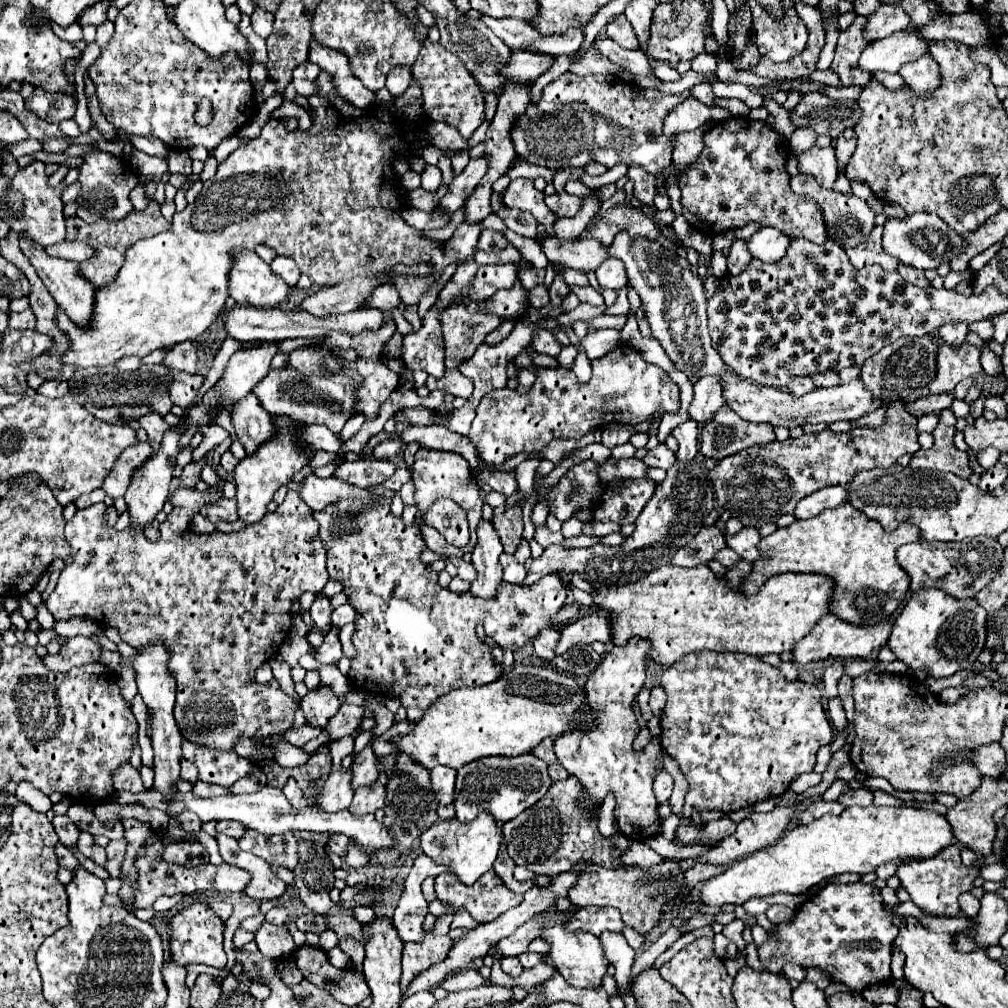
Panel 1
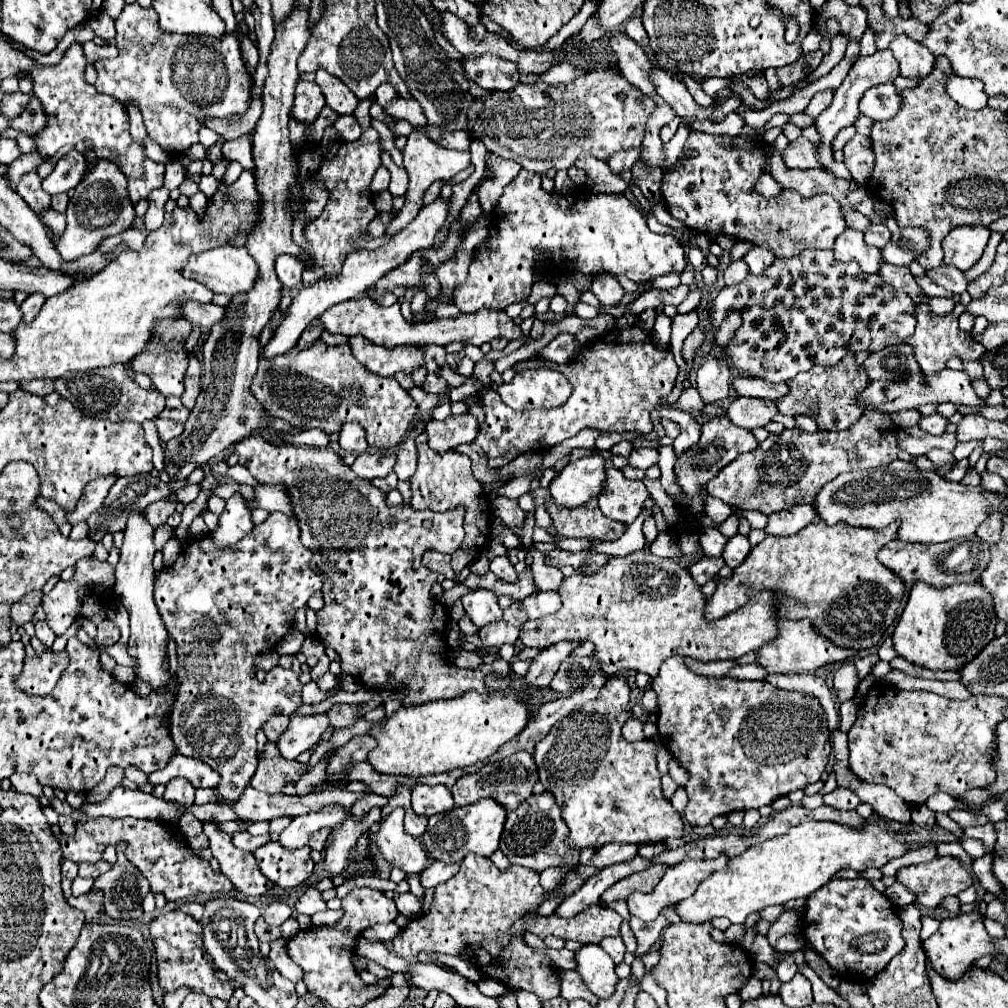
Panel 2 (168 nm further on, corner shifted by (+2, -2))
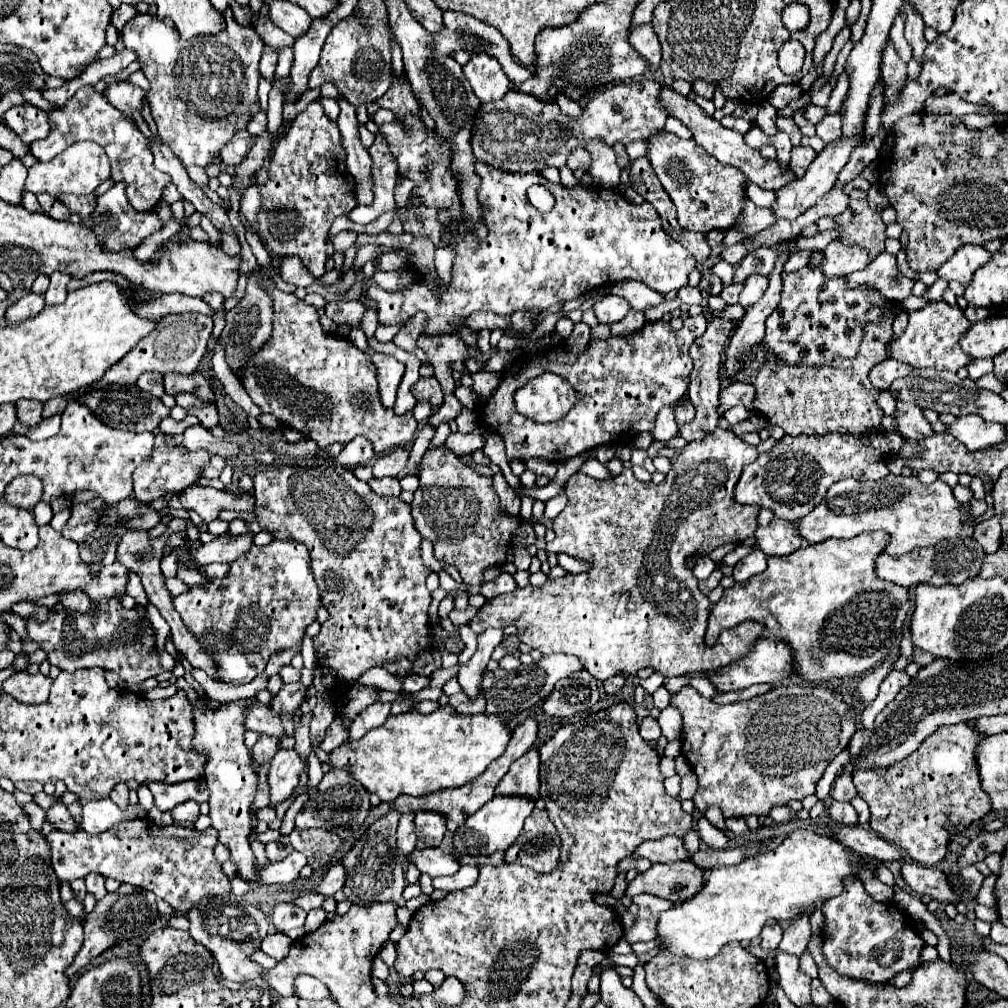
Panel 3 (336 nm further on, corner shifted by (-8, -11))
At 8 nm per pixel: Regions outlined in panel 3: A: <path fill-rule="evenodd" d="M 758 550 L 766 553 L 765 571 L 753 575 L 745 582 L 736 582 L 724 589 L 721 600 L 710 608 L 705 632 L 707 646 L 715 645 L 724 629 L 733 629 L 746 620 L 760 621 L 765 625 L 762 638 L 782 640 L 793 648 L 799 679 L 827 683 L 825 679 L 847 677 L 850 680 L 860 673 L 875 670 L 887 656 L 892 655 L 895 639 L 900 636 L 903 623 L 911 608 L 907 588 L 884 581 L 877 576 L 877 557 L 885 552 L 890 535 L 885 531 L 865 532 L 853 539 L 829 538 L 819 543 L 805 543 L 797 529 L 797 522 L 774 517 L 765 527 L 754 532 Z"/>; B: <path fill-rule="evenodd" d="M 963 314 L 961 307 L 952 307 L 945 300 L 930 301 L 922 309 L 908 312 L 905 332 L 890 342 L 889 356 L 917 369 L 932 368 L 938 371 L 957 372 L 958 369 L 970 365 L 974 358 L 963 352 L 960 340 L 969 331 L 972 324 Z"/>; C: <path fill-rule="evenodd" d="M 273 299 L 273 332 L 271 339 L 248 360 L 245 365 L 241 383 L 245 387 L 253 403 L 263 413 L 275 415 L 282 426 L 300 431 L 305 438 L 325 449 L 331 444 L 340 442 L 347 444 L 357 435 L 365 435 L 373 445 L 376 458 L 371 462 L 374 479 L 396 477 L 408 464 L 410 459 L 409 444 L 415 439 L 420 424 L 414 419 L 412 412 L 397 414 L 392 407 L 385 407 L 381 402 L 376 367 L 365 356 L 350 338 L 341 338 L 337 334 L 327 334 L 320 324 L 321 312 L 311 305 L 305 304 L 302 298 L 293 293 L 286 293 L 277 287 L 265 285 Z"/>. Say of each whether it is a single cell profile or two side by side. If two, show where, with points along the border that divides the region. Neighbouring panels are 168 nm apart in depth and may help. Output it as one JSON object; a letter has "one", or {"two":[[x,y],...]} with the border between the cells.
{"A":{"two":[[805,543],[788,554],[766,556]]},"B":"one","C":{"two":[[407,446],[401,446],[376,456]]}}

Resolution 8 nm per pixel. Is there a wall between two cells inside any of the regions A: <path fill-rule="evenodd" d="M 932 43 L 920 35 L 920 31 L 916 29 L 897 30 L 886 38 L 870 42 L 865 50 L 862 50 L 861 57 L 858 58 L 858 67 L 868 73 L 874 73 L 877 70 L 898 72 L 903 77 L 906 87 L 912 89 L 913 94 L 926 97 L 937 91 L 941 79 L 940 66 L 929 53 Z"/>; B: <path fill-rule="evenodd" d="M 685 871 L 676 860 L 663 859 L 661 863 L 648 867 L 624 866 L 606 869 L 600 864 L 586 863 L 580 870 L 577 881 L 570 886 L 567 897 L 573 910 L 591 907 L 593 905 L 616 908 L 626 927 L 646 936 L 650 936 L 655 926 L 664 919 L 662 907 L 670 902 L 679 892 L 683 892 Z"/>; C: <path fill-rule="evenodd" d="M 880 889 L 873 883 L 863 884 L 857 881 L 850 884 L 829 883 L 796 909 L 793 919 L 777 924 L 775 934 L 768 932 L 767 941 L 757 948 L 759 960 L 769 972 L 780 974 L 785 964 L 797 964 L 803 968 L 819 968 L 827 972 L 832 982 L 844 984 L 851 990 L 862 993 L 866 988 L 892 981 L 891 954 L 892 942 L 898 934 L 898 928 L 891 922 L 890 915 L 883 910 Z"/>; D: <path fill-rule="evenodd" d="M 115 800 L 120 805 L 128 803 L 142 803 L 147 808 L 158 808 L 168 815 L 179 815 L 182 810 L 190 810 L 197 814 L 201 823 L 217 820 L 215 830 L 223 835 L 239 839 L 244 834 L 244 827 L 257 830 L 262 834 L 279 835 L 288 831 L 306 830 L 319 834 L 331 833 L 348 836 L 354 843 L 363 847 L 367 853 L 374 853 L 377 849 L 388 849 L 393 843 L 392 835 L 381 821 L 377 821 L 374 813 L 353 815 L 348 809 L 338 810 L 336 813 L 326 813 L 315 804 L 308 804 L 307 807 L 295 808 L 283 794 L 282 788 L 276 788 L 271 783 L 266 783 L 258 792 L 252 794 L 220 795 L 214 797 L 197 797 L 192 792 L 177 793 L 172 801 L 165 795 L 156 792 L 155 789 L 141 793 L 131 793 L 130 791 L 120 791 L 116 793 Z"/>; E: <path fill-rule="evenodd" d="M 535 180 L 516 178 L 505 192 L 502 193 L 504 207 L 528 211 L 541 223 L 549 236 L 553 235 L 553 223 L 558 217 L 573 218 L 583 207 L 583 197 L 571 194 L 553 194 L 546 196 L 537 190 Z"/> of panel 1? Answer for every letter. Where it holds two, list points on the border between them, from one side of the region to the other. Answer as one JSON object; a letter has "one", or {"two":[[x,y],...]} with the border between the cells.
{"A":{"two":[[928,53],[906,62],[898,71]]},"B":"one","C":"one","D":{"two":[[217,821],[219,819],[233,819],[244,826]]},"E":{"two":[[546,196],[543,199],[544,203],[557,217]]}}

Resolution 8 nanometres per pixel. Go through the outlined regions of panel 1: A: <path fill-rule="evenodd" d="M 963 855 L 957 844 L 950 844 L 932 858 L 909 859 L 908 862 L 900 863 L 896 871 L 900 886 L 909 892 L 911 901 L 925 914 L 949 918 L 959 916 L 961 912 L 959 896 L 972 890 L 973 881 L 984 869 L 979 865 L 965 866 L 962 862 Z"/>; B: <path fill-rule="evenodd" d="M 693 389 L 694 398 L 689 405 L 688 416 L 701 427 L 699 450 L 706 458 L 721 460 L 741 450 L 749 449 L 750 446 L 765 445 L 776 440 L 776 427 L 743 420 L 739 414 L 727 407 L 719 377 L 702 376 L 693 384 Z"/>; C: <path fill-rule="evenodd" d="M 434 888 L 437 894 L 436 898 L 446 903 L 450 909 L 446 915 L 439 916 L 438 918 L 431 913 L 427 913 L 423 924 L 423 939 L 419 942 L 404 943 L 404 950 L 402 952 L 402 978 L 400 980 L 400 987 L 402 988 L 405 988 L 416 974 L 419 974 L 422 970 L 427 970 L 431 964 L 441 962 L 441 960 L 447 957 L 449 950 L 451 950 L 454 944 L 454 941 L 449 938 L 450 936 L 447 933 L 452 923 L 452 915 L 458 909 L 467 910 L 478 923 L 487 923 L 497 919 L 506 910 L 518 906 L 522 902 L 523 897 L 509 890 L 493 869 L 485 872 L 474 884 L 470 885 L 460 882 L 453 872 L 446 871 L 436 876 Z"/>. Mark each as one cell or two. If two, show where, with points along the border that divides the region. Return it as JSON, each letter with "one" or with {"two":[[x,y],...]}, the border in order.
{"A":"one","B":{"two":[[725,405],[710,421],[700,426]]},"C":{"two":[[437,918],[434,921],[433,931],[446,935]]}}

